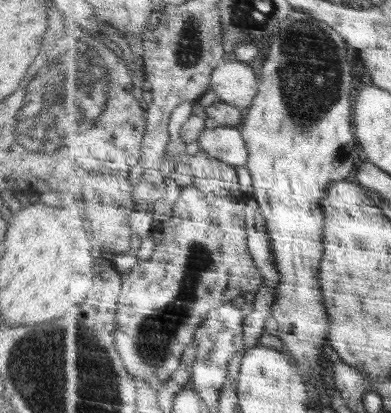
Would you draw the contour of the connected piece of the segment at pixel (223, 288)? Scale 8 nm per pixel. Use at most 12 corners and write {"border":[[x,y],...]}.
{"border":[[186,160],[116,346],[162,390],[198,329],[265,282],[238,167]]}

